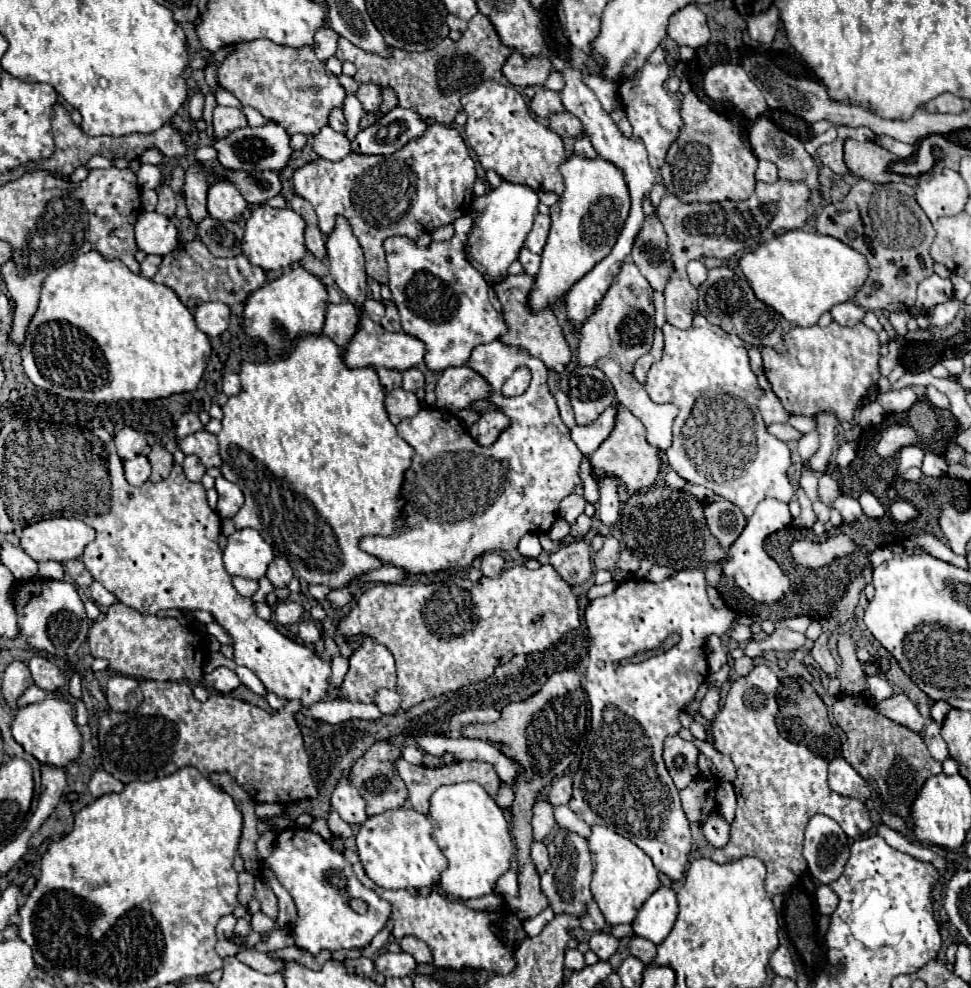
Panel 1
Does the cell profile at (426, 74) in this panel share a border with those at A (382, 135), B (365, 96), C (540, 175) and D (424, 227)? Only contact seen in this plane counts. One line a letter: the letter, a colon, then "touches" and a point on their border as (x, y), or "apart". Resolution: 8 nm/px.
A: touches (415, 112)
B: touches (372, 83)
C: touches (477, 87)
D: touches (439, 123)

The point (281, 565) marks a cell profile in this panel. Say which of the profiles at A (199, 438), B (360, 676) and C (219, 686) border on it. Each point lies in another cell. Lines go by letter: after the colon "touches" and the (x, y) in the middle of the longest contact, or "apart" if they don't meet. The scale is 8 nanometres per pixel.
A: apart
B: apart
C: apart

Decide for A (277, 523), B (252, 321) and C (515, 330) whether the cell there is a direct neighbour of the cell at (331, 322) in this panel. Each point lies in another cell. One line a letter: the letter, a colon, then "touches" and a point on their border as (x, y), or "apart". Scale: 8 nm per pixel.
A: touches (332, 340)
B: touches (324, 318)
C: apart

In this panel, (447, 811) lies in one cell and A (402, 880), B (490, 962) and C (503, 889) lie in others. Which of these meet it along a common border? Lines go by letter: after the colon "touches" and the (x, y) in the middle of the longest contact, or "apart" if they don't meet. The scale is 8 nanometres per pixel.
A: touches (439, 848)
B: touches (453, 898)
C: touches (498, 879)

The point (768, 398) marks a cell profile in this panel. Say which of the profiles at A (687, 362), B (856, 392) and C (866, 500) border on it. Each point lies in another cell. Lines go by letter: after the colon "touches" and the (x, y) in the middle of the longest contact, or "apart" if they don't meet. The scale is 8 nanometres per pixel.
A: touches (758, 408)
B: touches (779, 401)
C: apart

